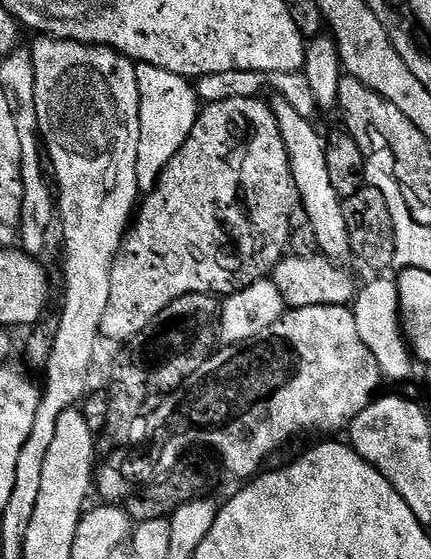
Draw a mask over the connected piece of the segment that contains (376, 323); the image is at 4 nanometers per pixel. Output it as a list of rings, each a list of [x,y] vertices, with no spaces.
[[[379,276],[365,285],[354,297],[352,305],[356,330],[363,344],[374,354],[375,360],[380,364],[382,375],[389,381],[405,380],[413,372],[414,357],[408,346],[408,341],[401,330],[400,308],[398,306],[398,286],[394,279]]]

